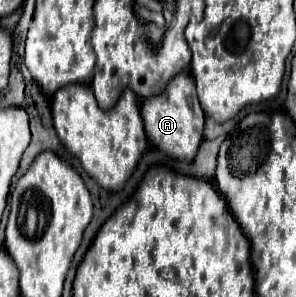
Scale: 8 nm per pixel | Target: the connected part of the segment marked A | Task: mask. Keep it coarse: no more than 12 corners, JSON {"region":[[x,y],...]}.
{"region":[[189,71],[145,99],[153,147],[191,163],[205,113]]}

